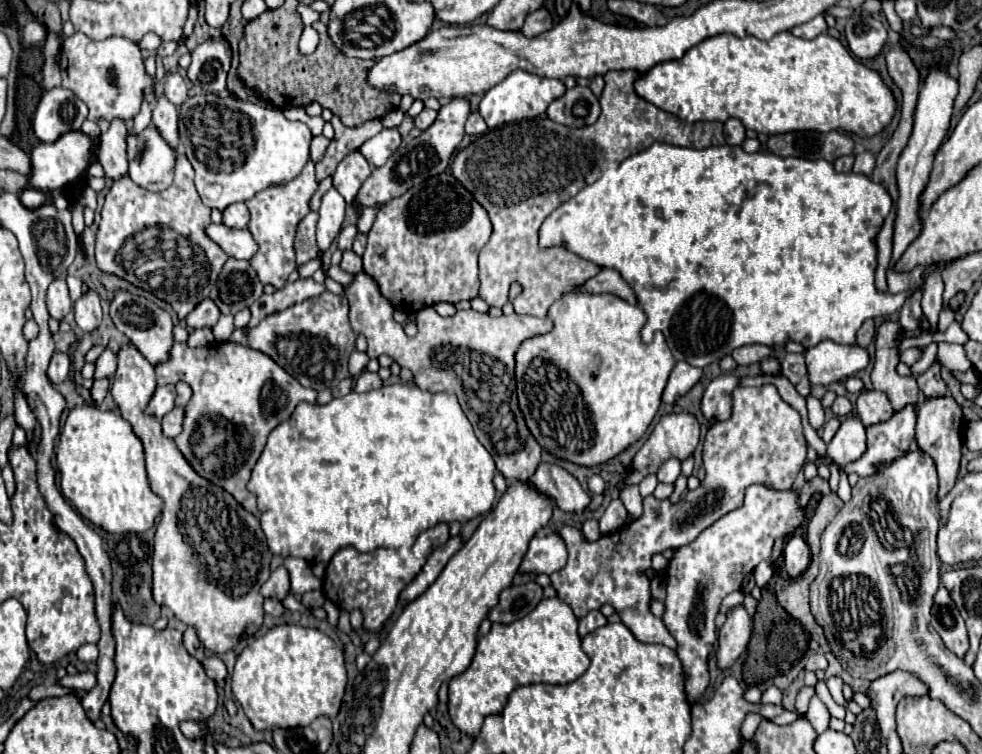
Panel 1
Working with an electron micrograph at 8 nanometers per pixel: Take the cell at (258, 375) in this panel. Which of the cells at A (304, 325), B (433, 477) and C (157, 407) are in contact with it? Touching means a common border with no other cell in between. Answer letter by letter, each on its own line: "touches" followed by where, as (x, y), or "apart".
A: touches (276, 363)
B: touches (263, 449)
C: touches (165, 384)

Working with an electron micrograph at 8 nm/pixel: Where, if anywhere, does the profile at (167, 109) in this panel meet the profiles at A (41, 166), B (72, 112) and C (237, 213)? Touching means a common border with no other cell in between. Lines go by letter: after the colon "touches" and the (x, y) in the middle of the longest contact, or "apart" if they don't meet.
A: apart
B: apart
C: apart

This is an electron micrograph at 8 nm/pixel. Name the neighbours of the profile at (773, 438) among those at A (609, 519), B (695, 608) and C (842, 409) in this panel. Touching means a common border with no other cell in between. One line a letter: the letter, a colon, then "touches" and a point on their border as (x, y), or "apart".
A: touches (614, 530)
B: touches (734, 510)
C: apart

